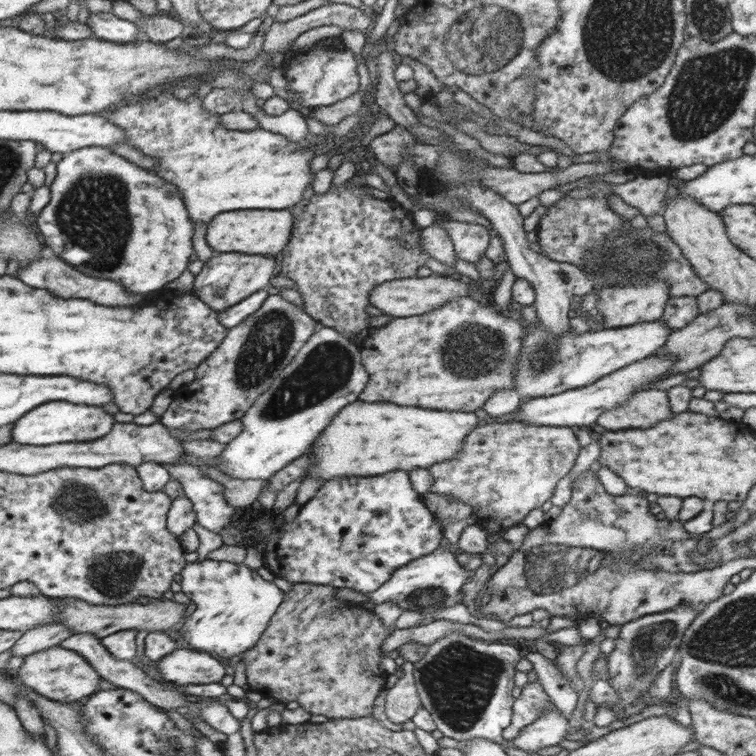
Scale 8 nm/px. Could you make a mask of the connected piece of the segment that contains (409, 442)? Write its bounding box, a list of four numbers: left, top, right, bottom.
[305,402,477,484]

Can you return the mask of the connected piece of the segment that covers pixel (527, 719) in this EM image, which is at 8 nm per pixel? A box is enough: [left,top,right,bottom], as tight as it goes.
[503,682,550,741]

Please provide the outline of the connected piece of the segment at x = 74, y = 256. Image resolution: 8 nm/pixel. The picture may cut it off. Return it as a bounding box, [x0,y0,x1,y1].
[34,146,195,294]

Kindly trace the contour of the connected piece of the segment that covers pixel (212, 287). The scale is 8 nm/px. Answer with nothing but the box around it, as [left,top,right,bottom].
[193,254,275,312]

